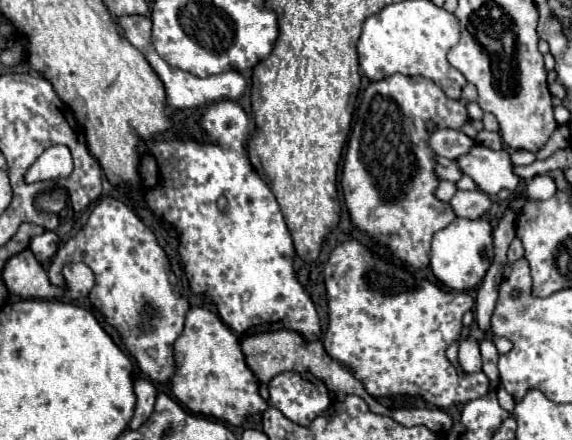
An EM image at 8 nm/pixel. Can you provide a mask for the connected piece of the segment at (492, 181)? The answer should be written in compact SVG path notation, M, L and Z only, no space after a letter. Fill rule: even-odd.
M475 144L469 154L457 158L457 164L461 172L471 176L475 184L487 194L495 196L503 188L511 192L519 188L521 178L513 172L513 164L505 150L495 152L481 144Z

